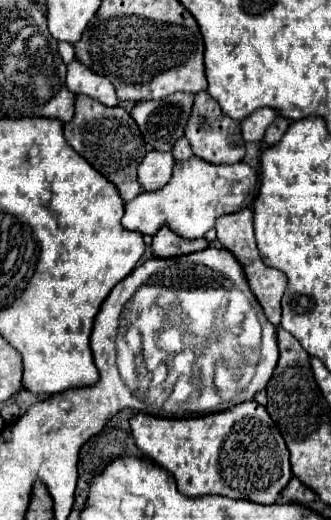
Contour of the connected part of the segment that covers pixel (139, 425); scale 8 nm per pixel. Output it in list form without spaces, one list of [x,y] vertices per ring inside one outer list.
[[[255,400],[193,418],[159,418],[137,412],[129,422],[137,448],[155,464],[169,470],[179,492],[185,496],[221,494],[257,504],[273,504],[293,478],[289,450],[265,406]]]

